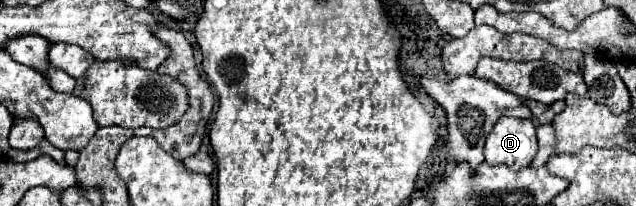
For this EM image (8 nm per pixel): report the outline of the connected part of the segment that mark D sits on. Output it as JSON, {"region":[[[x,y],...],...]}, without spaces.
{"region":[[[509,116],[499,118],[487,136],[483,154],[487,164],[507,164],[511,170],[529,166],[537,154],[535,124]]]}

